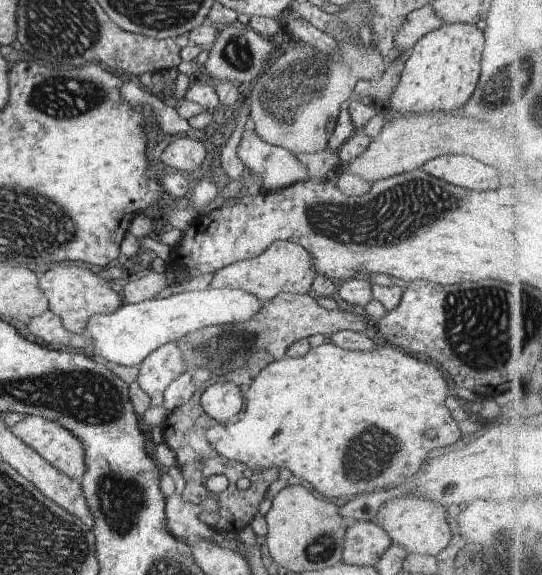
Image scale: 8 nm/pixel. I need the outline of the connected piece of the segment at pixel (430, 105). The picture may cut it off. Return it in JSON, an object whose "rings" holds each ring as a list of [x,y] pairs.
{"rings":[[[442,24],[441,28],[421,38],[413,48],[413,54],[405,62],[395,92],[391,96],[388,113],[404,115],[429,111],[455,110],[471,99],[480,80],[480,61],[485,44],[481,24]]]}

